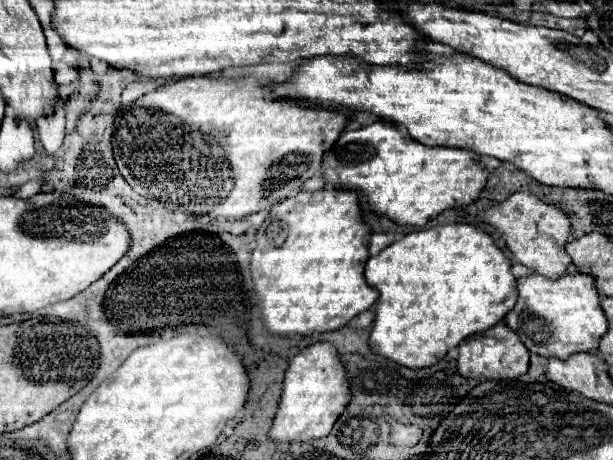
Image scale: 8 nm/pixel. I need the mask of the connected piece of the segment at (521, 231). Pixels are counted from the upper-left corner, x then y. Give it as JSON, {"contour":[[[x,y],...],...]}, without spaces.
{"contour":[[[516,192],[504,202],[488,208],[484,214],[480,214],[480,218],[502,232],[506,252],[512,260],[522,262],[526,268],[546,278],[562,278],[564,274],[568,274],[572,258],[566,252],[566,244],[572,234],[572,226],[570,218],[560,208],[542,202],[530,192]]]}

